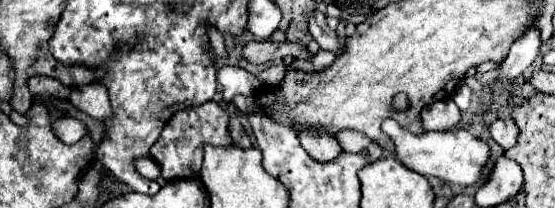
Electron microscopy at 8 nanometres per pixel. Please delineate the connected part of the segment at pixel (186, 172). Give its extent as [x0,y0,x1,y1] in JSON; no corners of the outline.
[150,100,232,182]

